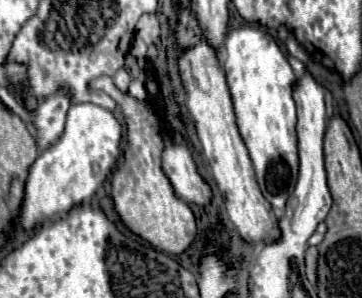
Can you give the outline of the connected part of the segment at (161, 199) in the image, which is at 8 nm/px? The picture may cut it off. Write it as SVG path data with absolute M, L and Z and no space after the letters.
M103 75L99 77L99 89L107 91L123 109L125 121L127 121L127 139L129 147L123 155L123 161L117 165L113 171L113 201L115 209L121 215L123 223L137 235L141 235L145 241L149 241L153 247L179 255L197 237L197 225L195 225L195 215L191 207L179 199L173 191L171 181L167 179L163 167L161 167L161 153L165 149L165 137L163 137L163 127L159 117L153 113L153 109L147 103L141 103L127 93L121 93L113 79Z

